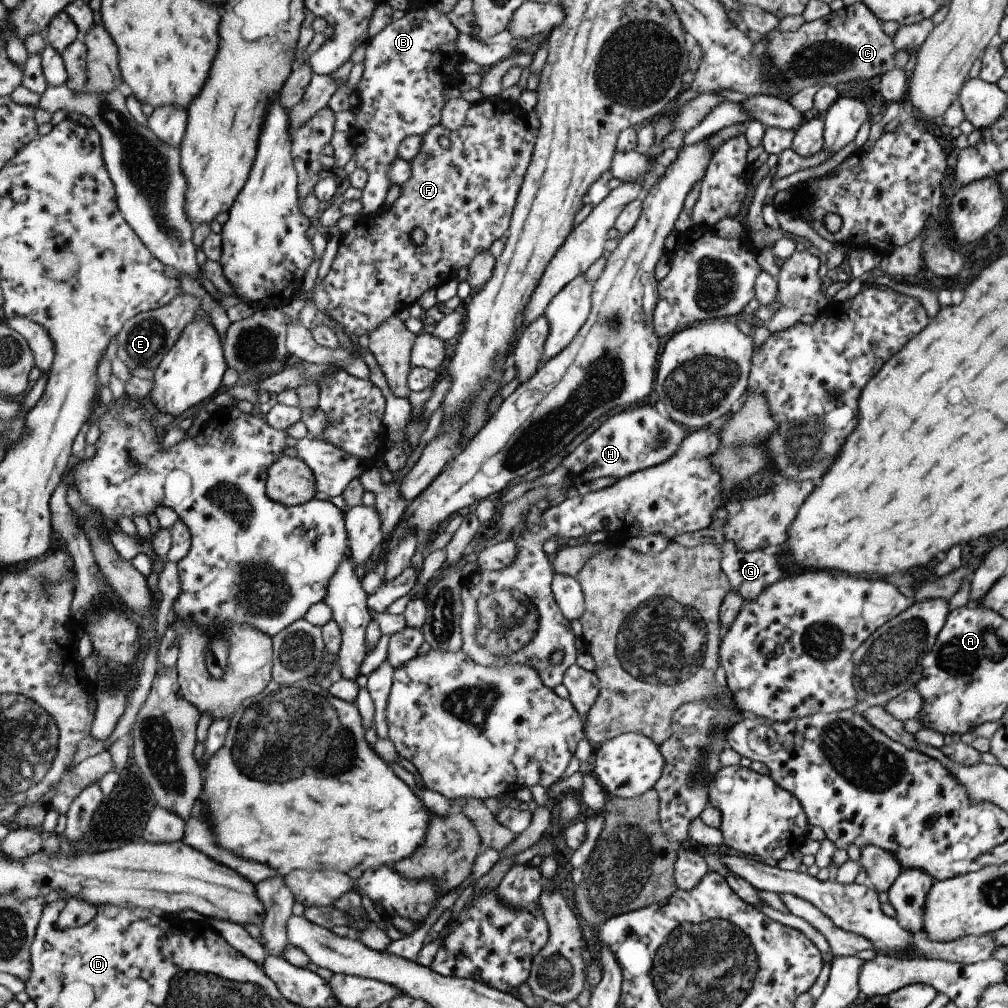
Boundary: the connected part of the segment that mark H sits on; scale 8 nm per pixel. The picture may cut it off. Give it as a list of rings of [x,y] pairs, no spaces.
[[[653,405],[632,406],[604,420],[560,465],[567,467],[571,474],[579,476],[581,482],[597,478],[620,481],[670,459],[689,434],[690,430],[669,417],[661,416]]]

